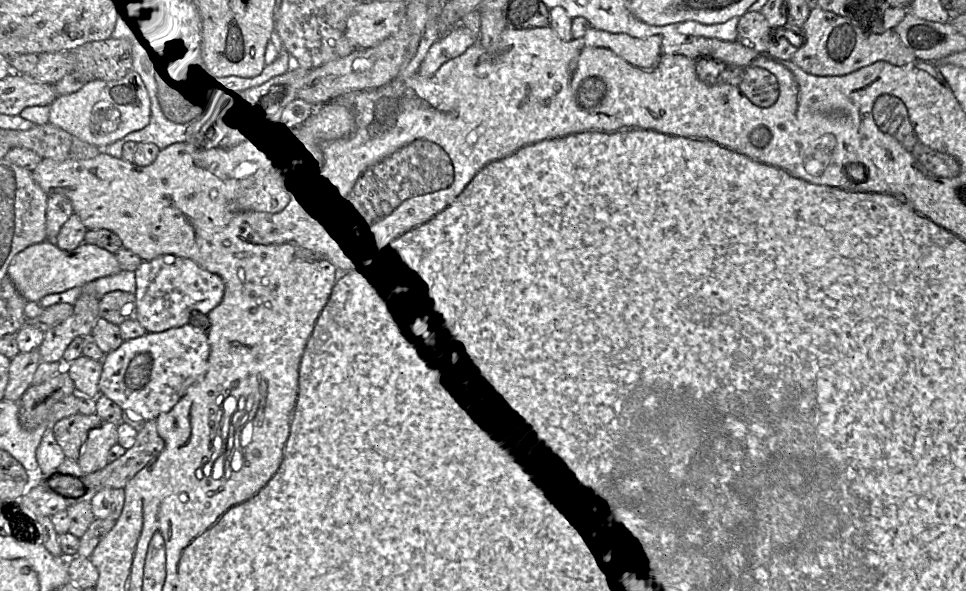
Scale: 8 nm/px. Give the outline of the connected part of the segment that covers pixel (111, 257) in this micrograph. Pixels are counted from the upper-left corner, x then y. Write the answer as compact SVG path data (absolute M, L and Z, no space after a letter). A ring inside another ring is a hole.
M44 241L19 252L10 262L7 276L27 302L39 302L46 295L83 286L120 271L122 269L116 255L97 245L82 243L72 251L65 251L60 249L55 241Z

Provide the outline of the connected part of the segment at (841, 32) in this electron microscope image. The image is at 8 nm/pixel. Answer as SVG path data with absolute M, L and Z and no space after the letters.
M821 8L811 9L800 30L797 39L799 42L796 41L800 47L798 47L790 60L806 73L818 76L840 76L868 66L876 61L885 61L896 66L902 66L916 59L912 51L903 44L894 29L888 29L882 34L876 34L872 32L871 27L866 27L868 26L866 20L856 20L855 18L860 17L854 17L849 11L842 16Z

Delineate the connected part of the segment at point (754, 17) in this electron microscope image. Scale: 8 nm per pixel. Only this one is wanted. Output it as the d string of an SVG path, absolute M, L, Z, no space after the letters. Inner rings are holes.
M760 11L746 12L739 17L737 41L757 52L767 52L771 31Z

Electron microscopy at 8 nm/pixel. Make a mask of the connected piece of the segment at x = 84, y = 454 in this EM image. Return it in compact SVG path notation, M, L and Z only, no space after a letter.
M102 422L98 427L90 430L77 460L83 472L96 472L110 462L109 451L118 443L117 428L118 423Z

